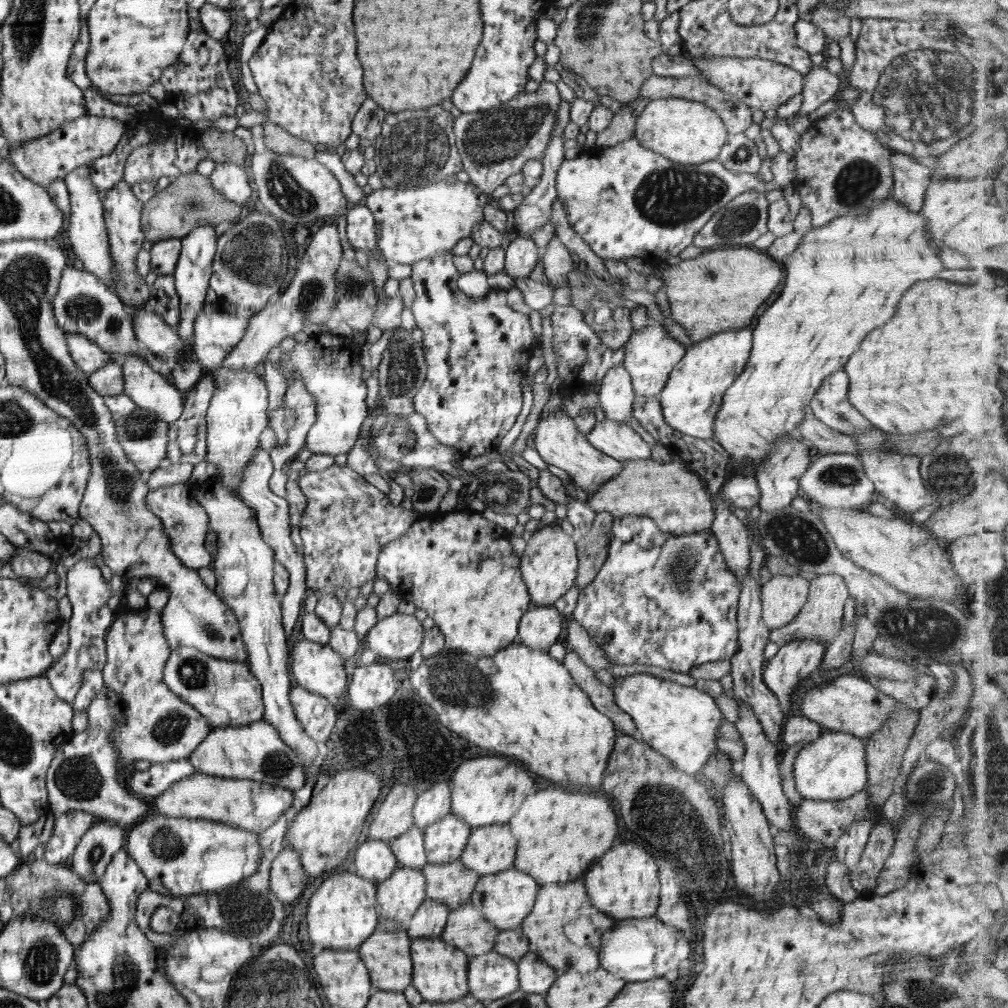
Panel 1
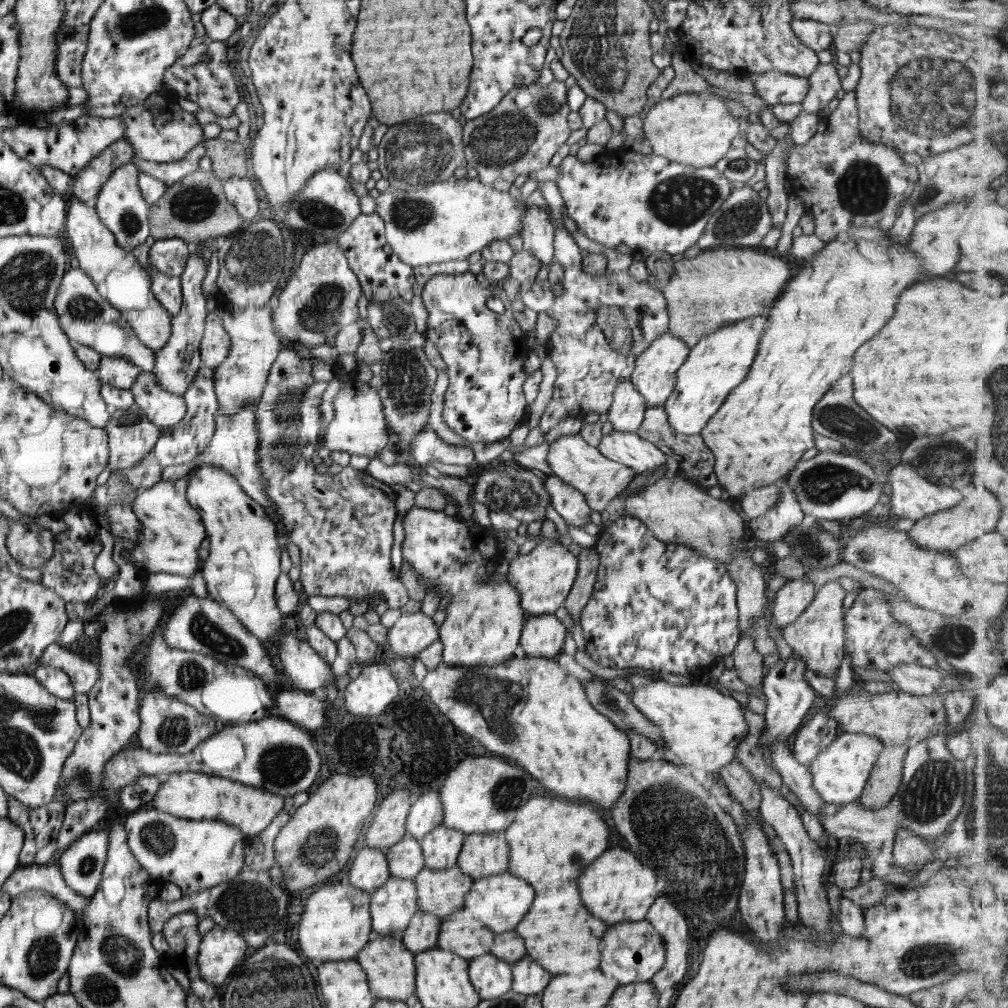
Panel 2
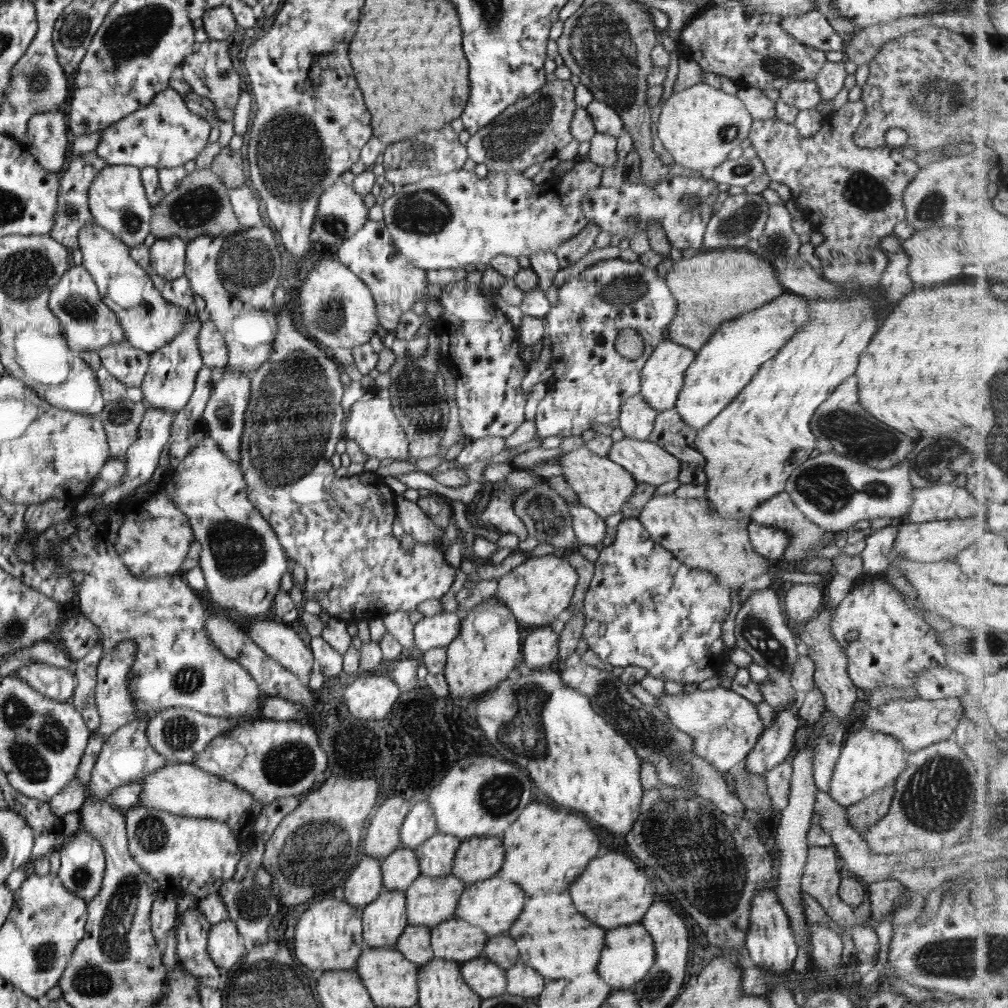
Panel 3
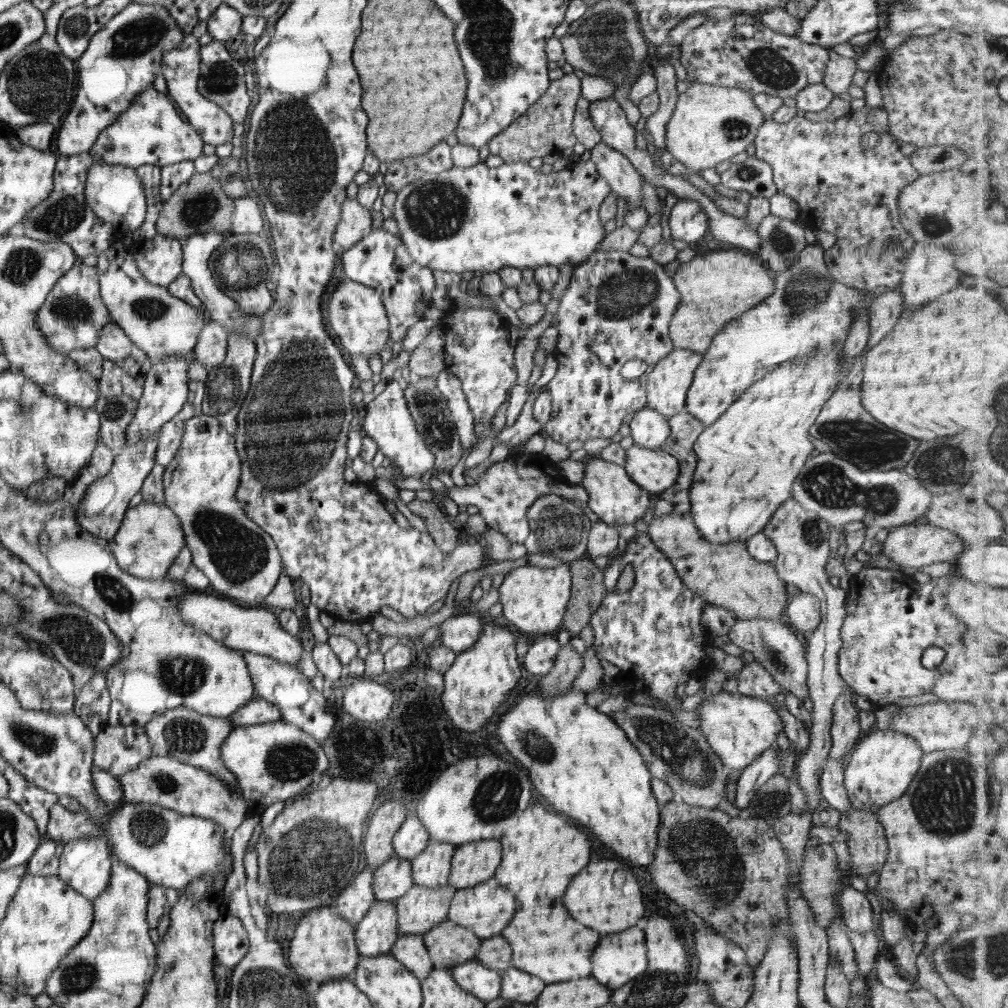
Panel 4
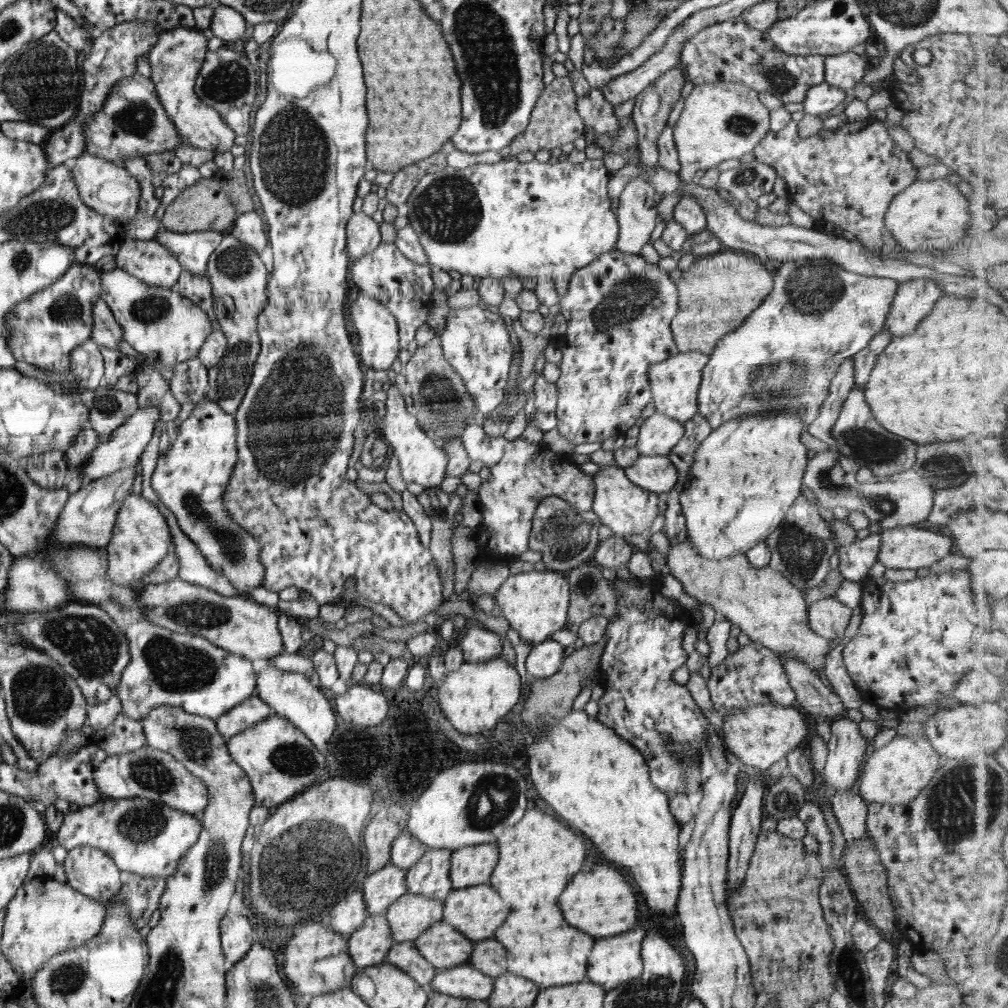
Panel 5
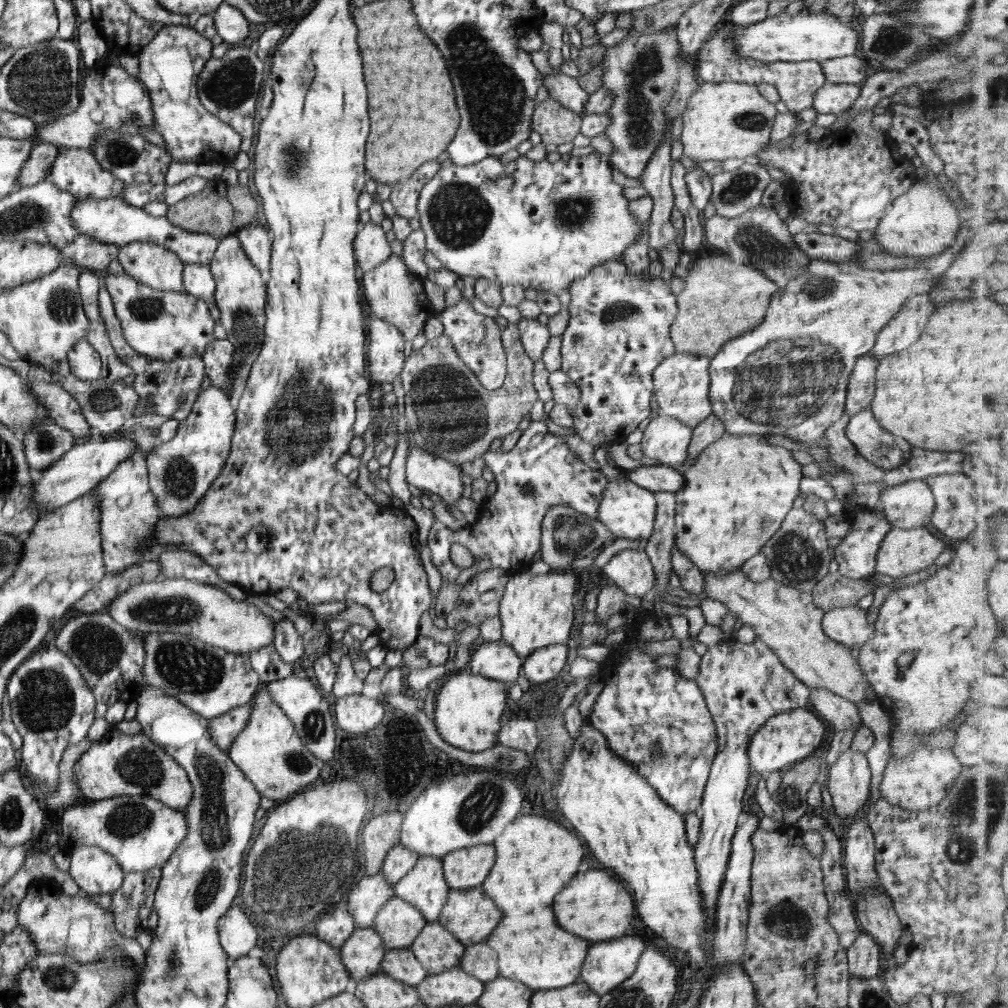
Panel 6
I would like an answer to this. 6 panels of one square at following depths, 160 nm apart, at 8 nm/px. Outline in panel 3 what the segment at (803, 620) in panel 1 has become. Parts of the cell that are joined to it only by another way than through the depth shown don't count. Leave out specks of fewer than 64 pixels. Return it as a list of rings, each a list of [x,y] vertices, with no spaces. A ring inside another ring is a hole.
[[[834,575],[832,582],[828,585],[829,589],[829,601],[826,607],[819,611],[816,618],[810,618],[809,621],[799,623],[794,627],[796,637],[798,642],[802,642],[809,646],[811,653],[809,657],[813,660],[816,666],[814,670],[813,681],[816,681],[816,687],[823,692],[825,696],[825,706],[828,711],[832,711],[841,721],[848,724],[850,720],[850,712],[852,712],[852,706],[854,703],[860,701],[862,693],[860,690],[852,683],[847,674],[847,658],[843,652],[843,648],[839,645],[839,642],[835,639],[833,635],[833,630],[831,629],[832,615],[836,611],[836,608],[842,603],[842,600],[848,596],[850,590],[852,589],[854,580],[848,580]]]

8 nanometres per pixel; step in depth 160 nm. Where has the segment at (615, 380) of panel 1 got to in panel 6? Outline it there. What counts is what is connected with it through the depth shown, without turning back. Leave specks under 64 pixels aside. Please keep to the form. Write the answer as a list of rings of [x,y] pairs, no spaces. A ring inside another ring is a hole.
[[[661,413],[643,431],[640,443],[643,456],[683,470],[691,462],[687,450],[692,433],[693,429],[683,422]]]

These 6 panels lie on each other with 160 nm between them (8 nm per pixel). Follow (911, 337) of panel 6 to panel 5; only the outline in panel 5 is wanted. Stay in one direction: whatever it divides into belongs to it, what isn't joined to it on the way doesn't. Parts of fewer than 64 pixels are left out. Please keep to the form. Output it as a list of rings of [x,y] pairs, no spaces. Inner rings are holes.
[[[916,277],[898,283],[884,329],[888,329],[891,336],[912,332],[942,294],[941,286],[932,277]]]

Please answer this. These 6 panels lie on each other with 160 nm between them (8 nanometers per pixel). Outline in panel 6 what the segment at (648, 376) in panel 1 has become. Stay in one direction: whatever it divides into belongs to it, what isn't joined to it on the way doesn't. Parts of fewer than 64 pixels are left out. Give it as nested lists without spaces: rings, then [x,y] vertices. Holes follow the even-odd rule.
[[[676,353],[665,358],[653,372],[654,396],[661,413],[683,422],[693,429],[712,414],[709,401],[709,361],[706,355]]]

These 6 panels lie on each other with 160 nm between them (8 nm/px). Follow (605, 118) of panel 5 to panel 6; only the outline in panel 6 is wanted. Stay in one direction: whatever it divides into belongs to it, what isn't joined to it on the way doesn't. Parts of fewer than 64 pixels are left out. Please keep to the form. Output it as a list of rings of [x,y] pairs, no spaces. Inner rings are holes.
[[[555,72],[554,76],[543,78],[543,85],[547,88],[549,96],[558,101],[560,106],[582,116],[590,95],[579,86],[578,80]]]

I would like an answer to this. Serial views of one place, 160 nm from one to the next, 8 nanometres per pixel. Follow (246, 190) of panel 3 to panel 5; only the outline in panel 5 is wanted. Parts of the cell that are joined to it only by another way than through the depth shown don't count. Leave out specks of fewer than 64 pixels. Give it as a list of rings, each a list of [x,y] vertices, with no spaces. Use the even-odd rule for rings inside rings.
[[[255,210],[237,215],[229,233],[259,255],[268,246],[269,236],[264,233],[264,222]]]

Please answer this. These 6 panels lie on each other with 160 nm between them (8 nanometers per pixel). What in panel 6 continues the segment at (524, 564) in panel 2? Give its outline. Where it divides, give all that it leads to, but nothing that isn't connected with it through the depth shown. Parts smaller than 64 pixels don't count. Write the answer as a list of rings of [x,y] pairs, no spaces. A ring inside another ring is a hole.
[[[528,571],[512,576],[500,600],[499,619],[502,625],[501,640],[510,645],[522,659],[535,650],[554,643],[566,643],[576,606],[574,595],[577,592],[578,572],[549,572],[542,576]]]

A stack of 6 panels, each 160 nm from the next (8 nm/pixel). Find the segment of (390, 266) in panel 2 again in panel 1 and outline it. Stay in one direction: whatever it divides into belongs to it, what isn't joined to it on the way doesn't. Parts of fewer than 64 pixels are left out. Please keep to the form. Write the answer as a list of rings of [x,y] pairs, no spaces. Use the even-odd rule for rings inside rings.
[[[365,203],[351,205],[344,213],[346,214],[346,238],[349,242],[364,251],[366,255],[373,248],[381,252],[377,246],[376,220]]]

